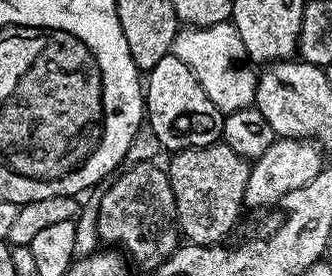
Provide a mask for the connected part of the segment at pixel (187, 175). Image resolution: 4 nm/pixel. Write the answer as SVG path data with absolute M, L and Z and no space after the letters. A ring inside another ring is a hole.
M219 140L204 148L188 148L179 150L168 165L172 192L176 200L176 212L178 213L178 228L184 235L187 243L195 246L212 246L223 241L222 237L238 222L238 217L244 211L244 188L248 188L248 176L251 163L241 158L226 143Z

